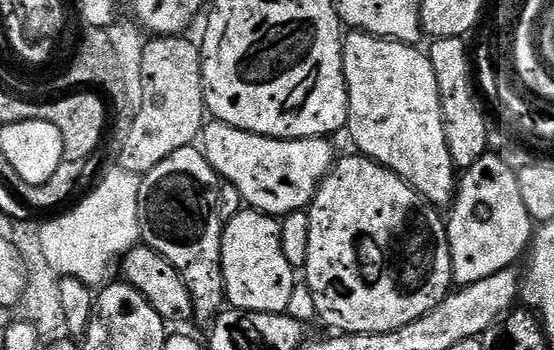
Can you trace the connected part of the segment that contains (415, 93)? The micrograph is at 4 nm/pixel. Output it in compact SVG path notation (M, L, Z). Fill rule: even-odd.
M349 31L344 34L341 54L343 55L345 82L349 88L349 124L347 126L347 134L349 133L350 139L357 144L356 152L358 154L370 157L372 161L378 161L380 165L392 169L393 172L401 176L408 185L415 187L415 191L422 193L432 205L445 207L452 202L455 196L455 190L459 184L459 170L453 163L453 156L449 150L449 144L447 143L445 116L441 110L441 92L439 91L437 76L435 75L433 65L429 61L428 56L426 56L422 50L420 53L419 50L420 48L405 45L402 41L390 41L387 37L376 37L370 33Z

